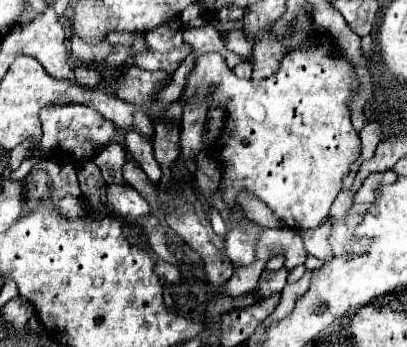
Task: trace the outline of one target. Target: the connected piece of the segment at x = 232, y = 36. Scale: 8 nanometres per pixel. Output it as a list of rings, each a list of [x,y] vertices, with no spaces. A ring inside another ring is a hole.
[[[241,30],[227,32],[227,34],[225,34],[225,40],[227,40],[227,48],[229,48],[229,50],[233,50],[233,52],[239,54],[239,56],[243,56],[243,58],[251,64],[251,42],[245,42],[245,40],[243,40]]]

